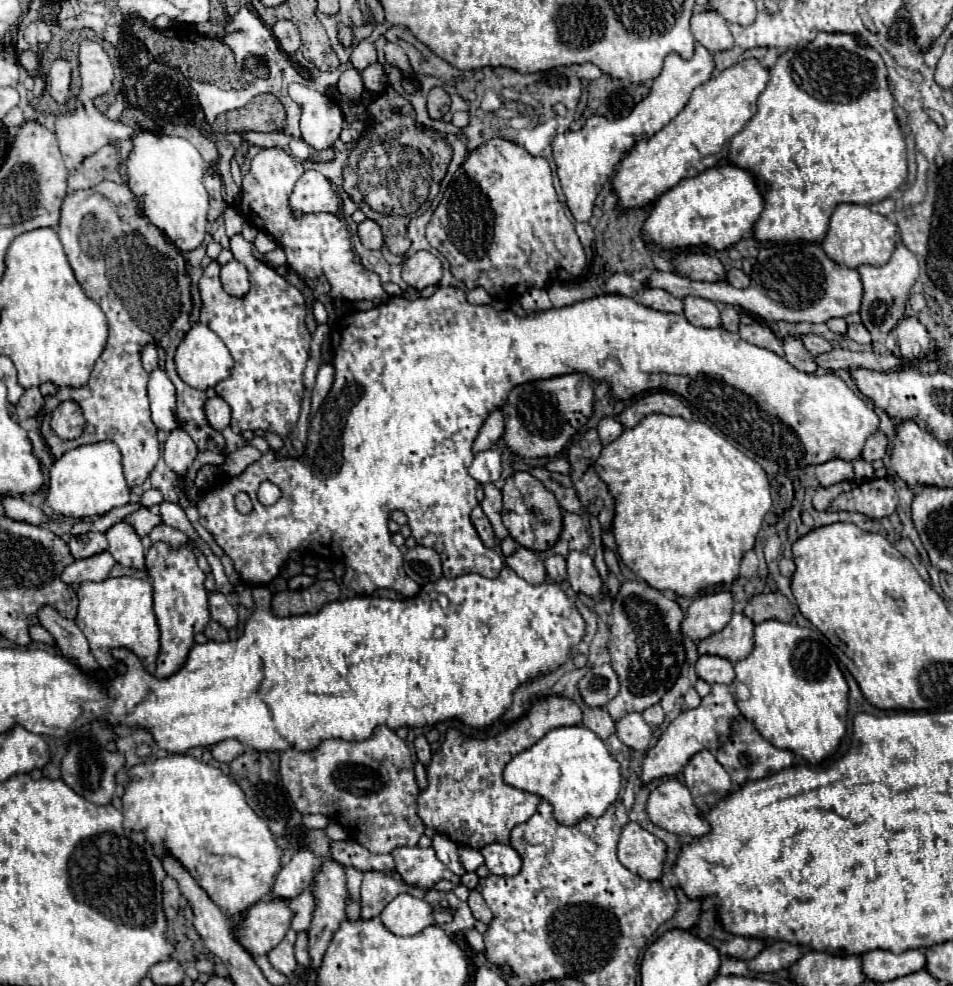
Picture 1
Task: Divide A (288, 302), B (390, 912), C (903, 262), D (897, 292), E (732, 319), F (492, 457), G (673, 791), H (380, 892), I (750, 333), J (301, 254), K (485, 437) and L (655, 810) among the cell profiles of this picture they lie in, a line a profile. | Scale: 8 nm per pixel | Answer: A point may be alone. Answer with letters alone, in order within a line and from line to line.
A
B
C D
E
F
G L
H
I
J
K

